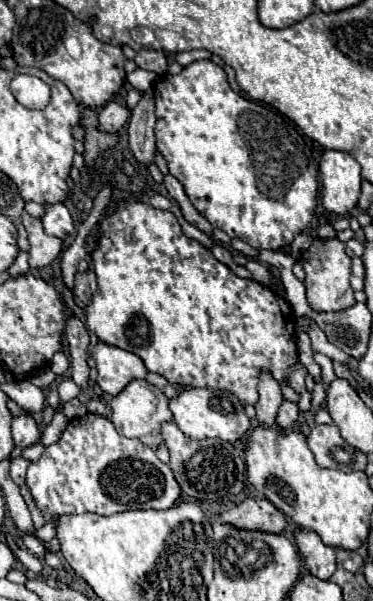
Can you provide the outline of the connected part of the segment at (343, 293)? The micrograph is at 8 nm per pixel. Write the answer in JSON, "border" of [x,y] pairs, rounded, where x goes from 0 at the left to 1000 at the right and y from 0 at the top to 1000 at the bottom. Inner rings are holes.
{"border":[[[842,396],[831,413],[810,423],[804,439],[820,453],[810,466],[820,476],[820,496],[836,516],[847,519],[890,519],[890,516],[928,516],[954,506],[949,483],[938,476],[938,426],[928,423],[928,406],[906,396],[863,399]]]}

